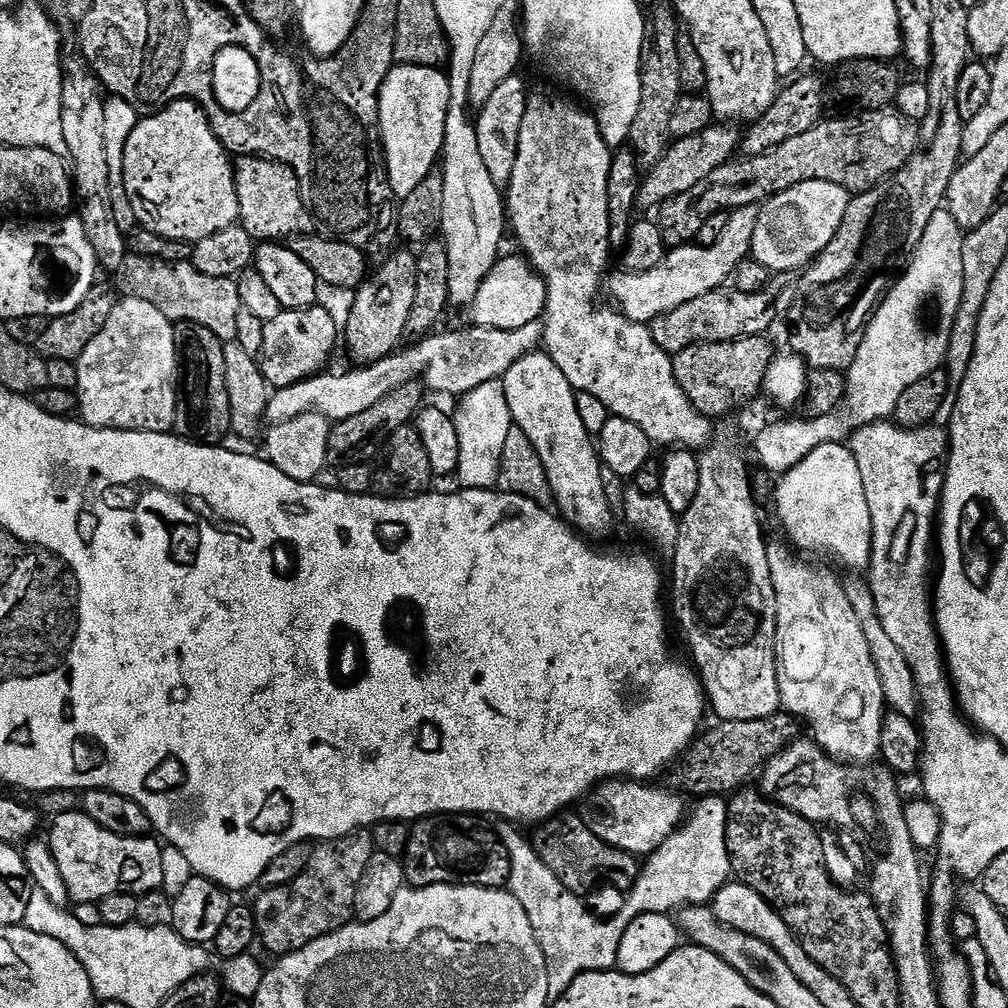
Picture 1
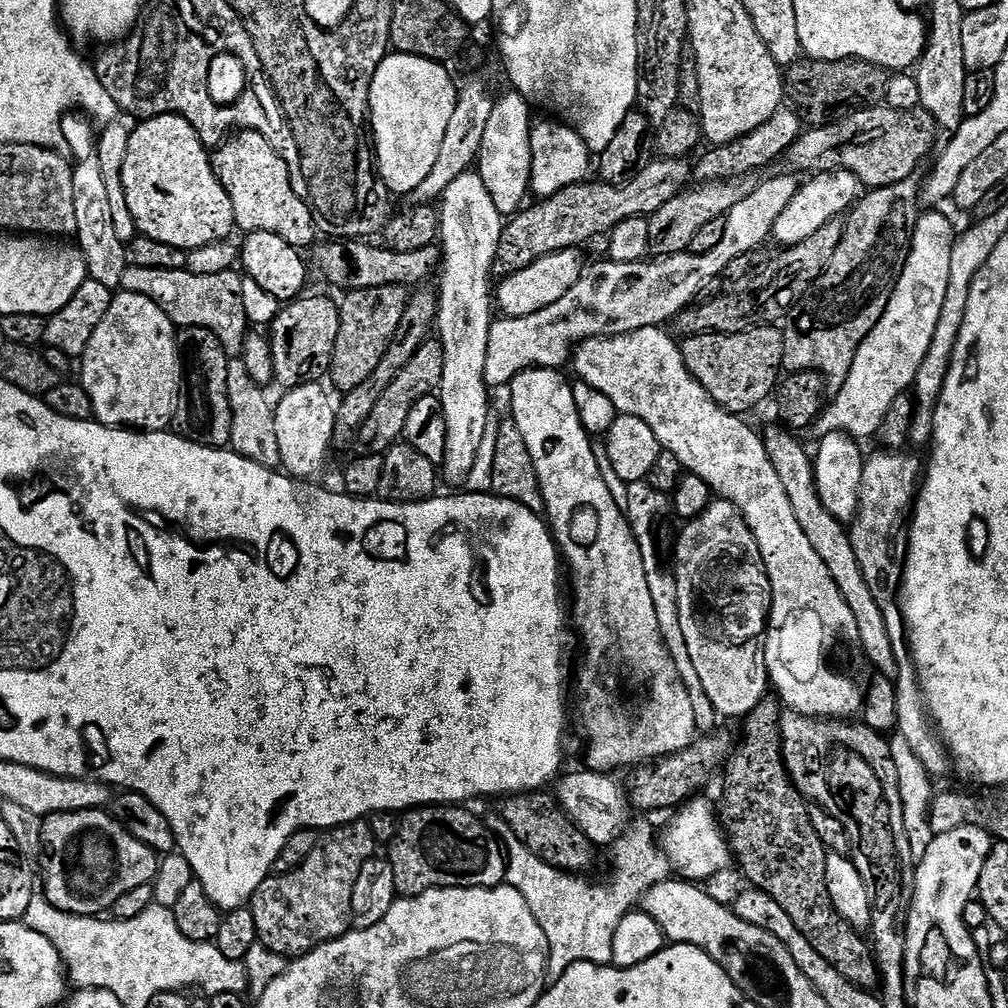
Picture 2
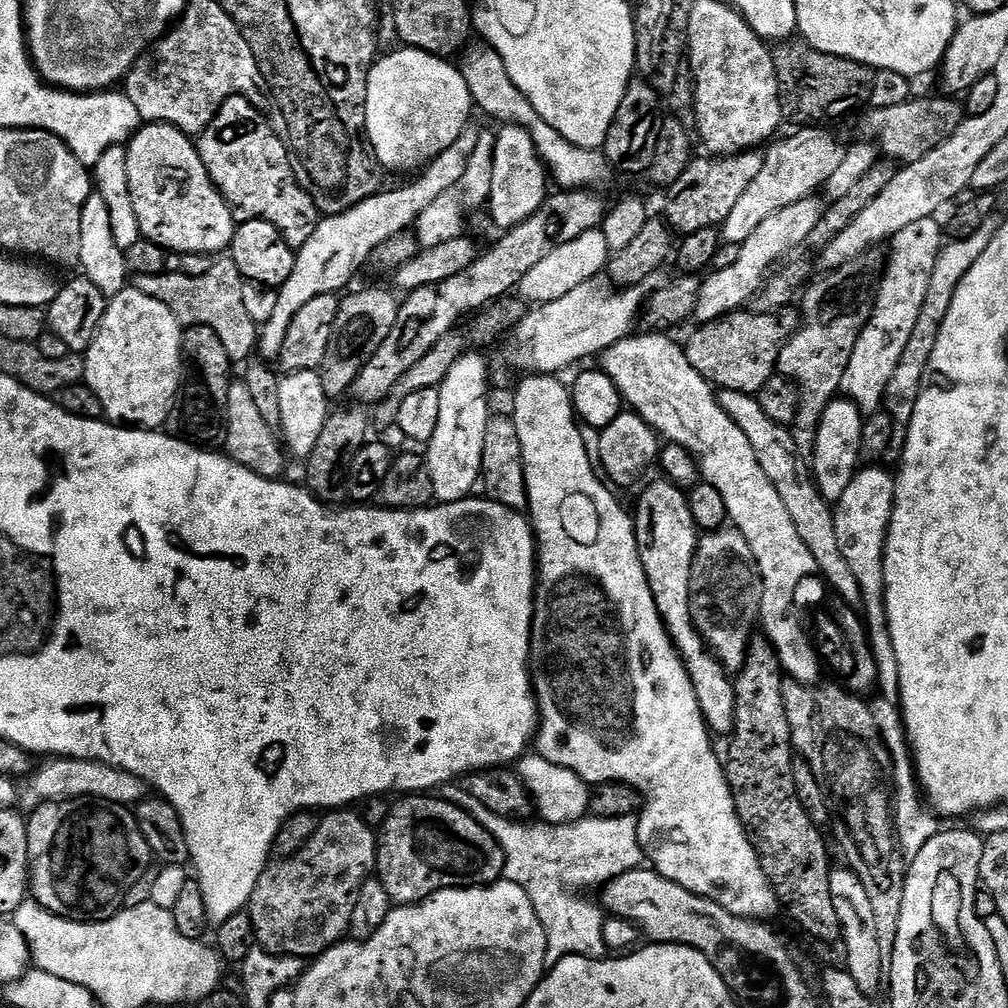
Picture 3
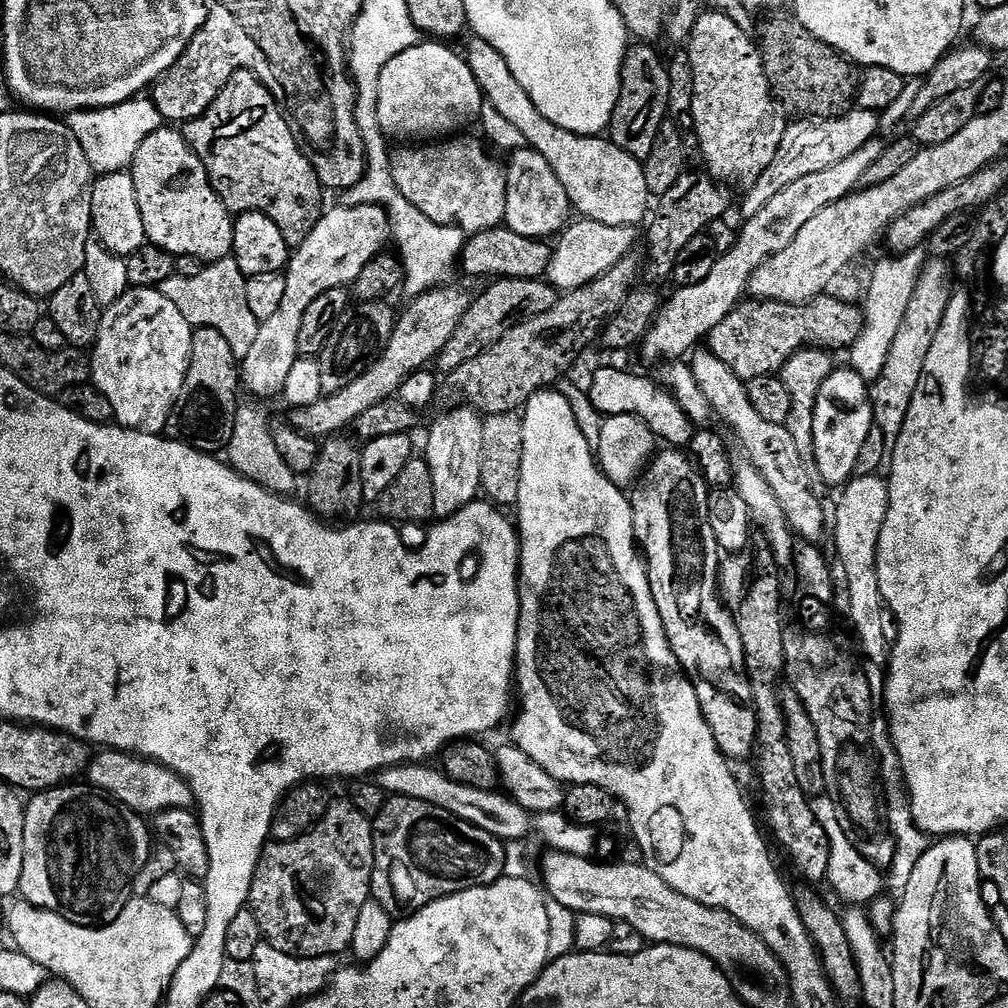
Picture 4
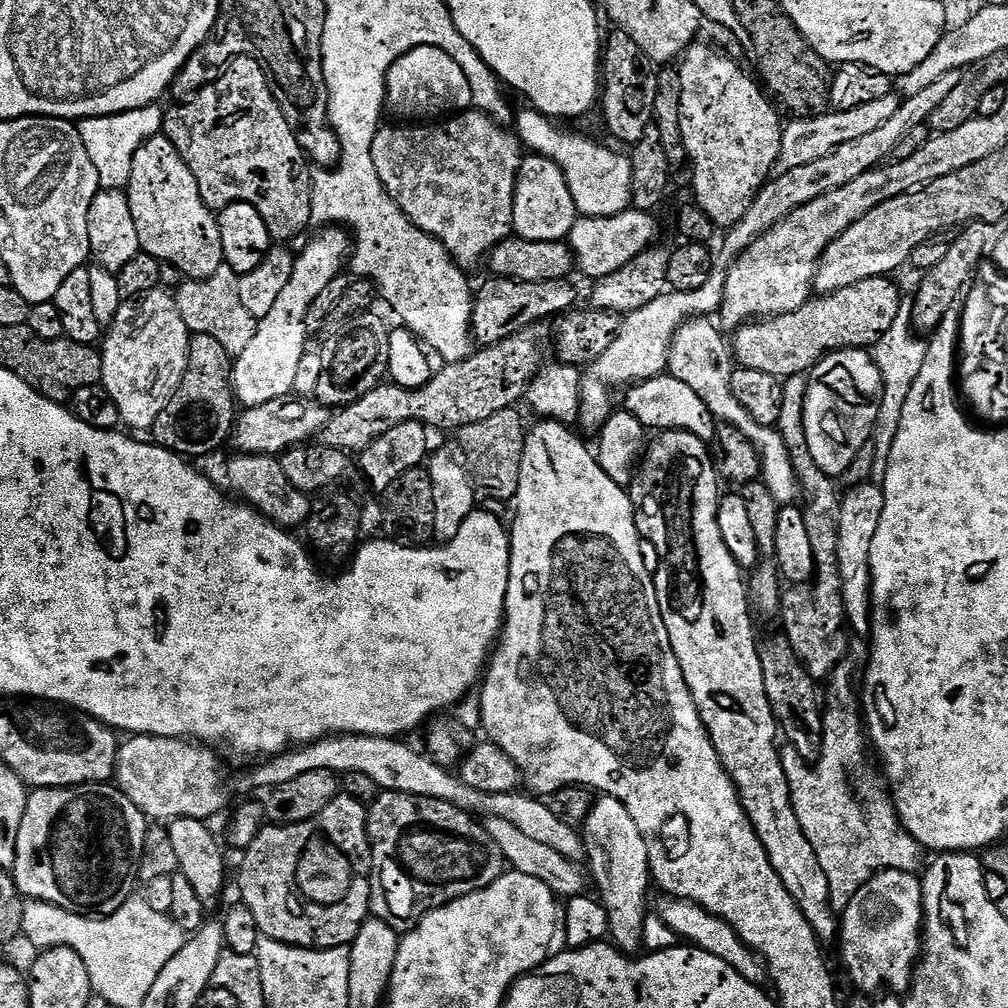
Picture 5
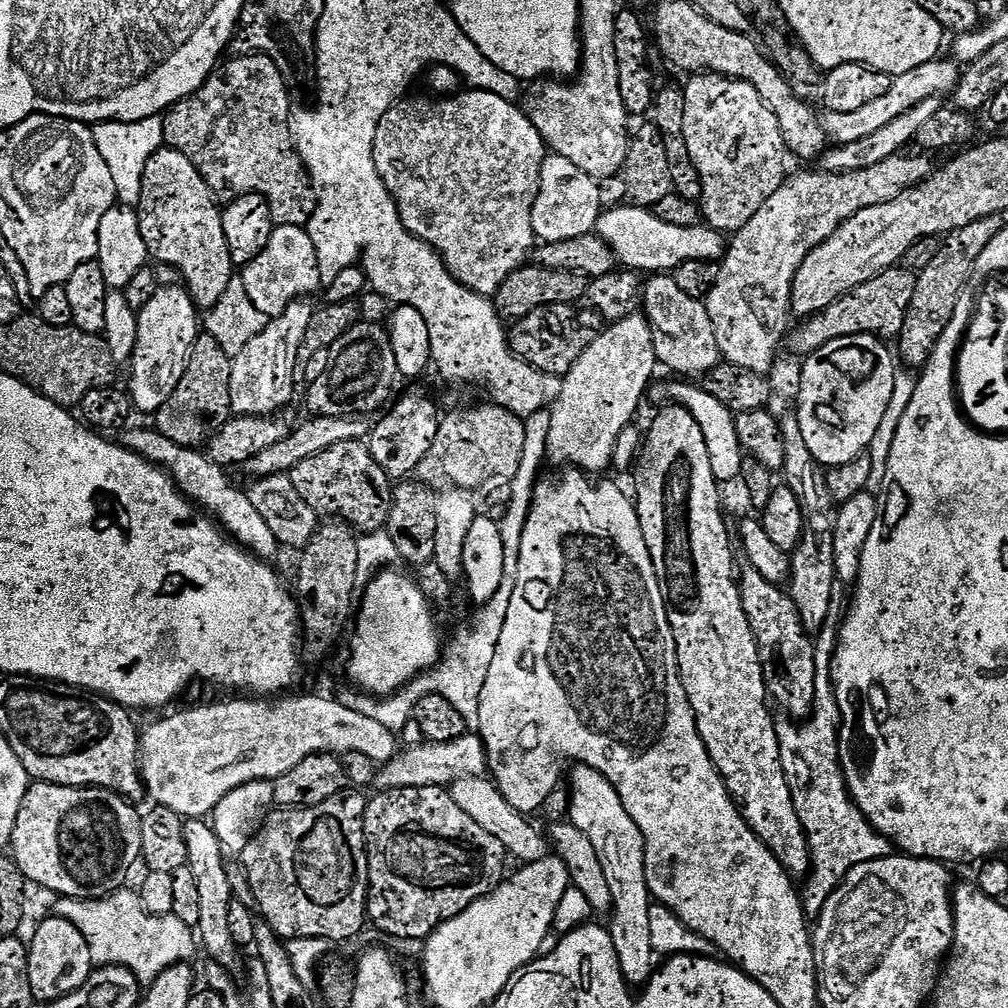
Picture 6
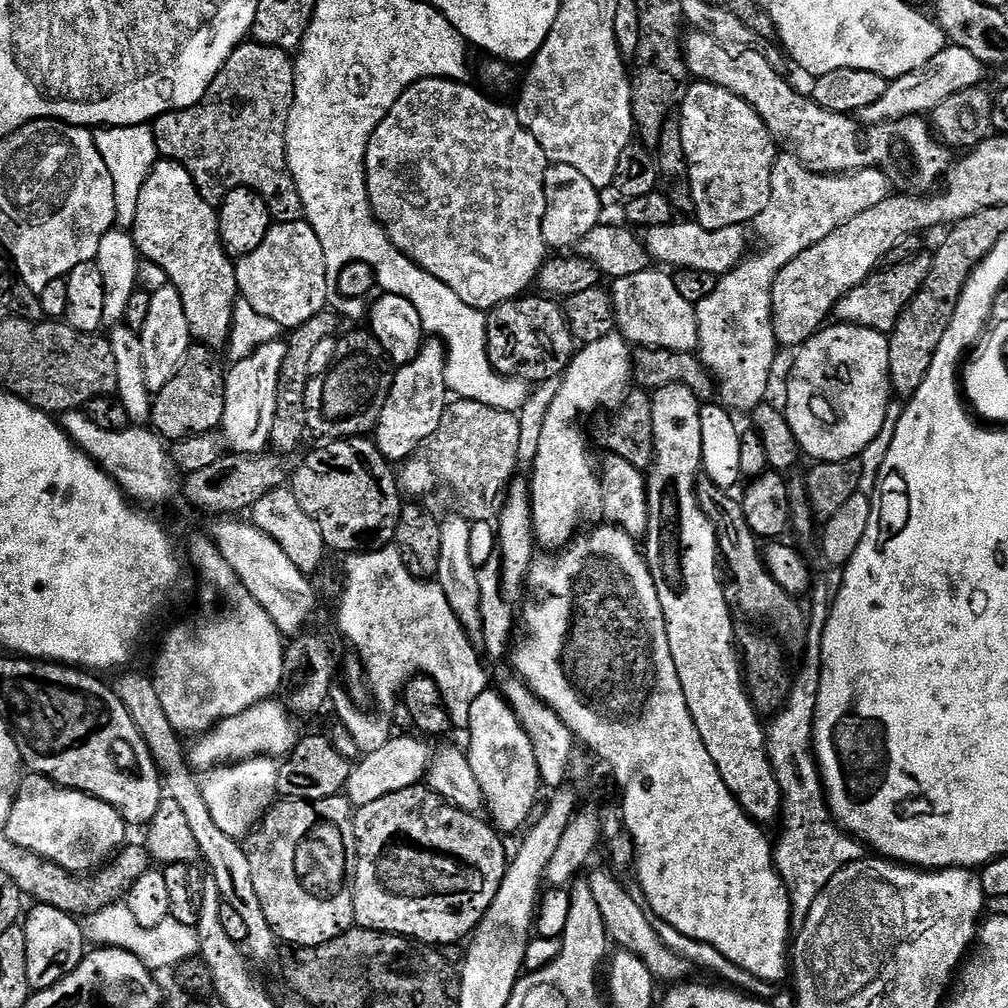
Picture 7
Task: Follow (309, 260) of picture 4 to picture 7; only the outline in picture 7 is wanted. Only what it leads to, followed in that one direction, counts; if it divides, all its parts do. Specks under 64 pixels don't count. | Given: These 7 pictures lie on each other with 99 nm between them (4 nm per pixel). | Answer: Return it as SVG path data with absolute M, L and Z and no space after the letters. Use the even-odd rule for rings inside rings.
M283 339L268 342L259 346L245 360L233 363L227 369L222 435L233 453L254 456L263 453L271 445L274 410L278 410L278 378L282 374L282 362L286 362L287 349Z

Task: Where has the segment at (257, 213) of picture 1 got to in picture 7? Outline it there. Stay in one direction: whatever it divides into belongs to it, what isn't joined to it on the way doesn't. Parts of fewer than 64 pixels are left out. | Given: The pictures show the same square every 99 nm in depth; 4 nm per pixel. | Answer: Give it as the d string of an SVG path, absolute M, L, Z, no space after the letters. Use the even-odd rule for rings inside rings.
M245 42L234 50L234 54L230 54L208 92L195 106L182 108L179 112L162 114L150 124L156 139L157 153L165 160L178 161L191 174L192 181L200 189L204 200L219 202L235 188L250 188L262 196L267 204L268 215L279 224L289 224L302 216L297 184L290 174L286 158L288 115L292 109L296 89L296 70L290 70L294 62L286 62L288 56L289 53L282 48ZM202 132L206 132L208 138L202 138ZM210 134L220 136L218 146L214 142L210 144ZM196 142L204 142L204 146L194 150Z

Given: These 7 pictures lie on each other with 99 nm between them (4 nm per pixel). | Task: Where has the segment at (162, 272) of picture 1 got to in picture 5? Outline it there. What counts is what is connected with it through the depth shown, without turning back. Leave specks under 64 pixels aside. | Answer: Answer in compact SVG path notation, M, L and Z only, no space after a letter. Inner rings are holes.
M224 265L208 279L186 280L174 294L179 314L183 318L191 333L210 334L225 347L228 356L240 356L241 351L250 344L254 334L257 333L259 321L242 305L241 295L238 294L240 276L236 271Z

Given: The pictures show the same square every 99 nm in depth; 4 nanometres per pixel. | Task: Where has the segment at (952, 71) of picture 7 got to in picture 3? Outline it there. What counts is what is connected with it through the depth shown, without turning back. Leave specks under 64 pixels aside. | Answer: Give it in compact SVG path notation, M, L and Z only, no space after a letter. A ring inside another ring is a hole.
M804 126L785 140L777 139L767 149L758 178L754 178L753 184L746 189L746 194L742 194L742 199L735 204L734 210L730 210L730 218L724 220L722 236L725 241L744 244L746 238L750 238L750 234L754 234L754 230L766 222L766 218L778 214L778 210L786 206L794 206L794 202L809 199L819 188L821 191L827 185L830 174L842 166L846 148L824 131L828 130L820 126Z

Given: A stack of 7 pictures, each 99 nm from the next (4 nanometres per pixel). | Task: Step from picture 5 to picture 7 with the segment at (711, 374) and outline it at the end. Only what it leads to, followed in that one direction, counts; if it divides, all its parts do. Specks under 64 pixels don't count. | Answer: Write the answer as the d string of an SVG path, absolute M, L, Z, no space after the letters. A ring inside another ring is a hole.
M660 271L639 272L630 278L611 281L610 291L616 307L619 335L636 348L695 353L700 342L696 305L686 302L686 298L678 294L678 286L674 286L672 276L667 271Z

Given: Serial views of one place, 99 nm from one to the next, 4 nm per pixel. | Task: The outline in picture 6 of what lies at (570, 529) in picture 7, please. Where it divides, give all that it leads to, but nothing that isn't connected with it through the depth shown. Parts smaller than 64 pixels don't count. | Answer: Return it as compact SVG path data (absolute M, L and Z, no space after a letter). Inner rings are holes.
M633 314L609 323L601 336L593 335L588 342L588 349L574 362L574 366L560 381L560 393L552 404L550 414L550 432L547 448L547 459L556 464L568 464L573 469L585 474L609 471L612 454L618 436L633 423L632 415L640 408L640 403L646 400L646 393L653 383L658 361L652 328L649 327L643 315Z

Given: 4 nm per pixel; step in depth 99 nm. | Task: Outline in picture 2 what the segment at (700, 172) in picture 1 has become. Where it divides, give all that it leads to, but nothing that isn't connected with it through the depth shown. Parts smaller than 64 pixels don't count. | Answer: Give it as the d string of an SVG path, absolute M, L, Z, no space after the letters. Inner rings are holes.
M674 157L653 158L633 181L626 182L624 185L612 185L603 182L575 184L556 192L553 196L541 199L536 202L533 208L525 207L523 210L516 212L505 223L500 235L500 245L496 248L496 257L492 262L493 273L500 278L510 276L516 271L524 270L532 263L538 262L543 256L568 249L579 249L580 244L594 239L595 236L607 237L612 228L628 218L634 218L635 216L651 218L655 212L662 210L662 206L666 206L666 202L670 202L670 198L674 198L679 192L685 191L689 187L694 176L694 168L691 163L689 165L688 163L687 159L676 159Z

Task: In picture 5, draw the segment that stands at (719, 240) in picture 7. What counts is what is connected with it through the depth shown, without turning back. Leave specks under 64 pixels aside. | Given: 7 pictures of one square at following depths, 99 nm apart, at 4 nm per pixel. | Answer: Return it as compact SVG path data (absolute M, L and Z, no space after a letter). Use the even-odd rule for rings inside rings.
M633 208L611 217L579 217L568 237L568 243L575 254L577 269L582 270L592 280L620 270L622 266L653 245L656 232L654 218L651 213Z

